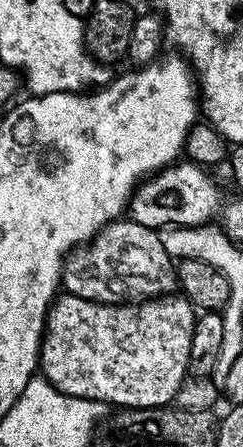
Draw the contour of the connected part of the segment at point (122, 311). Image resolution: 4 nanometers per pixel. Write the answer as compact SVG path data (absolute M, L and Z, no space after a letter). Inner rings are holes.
M63 292L47 310L38 369L48 382L74 398L88 398L111 408L128 410L163 408L176 401L188 377L189 344L193 344L196 317L197 310L191 301L175 292L146 299L138 305L94 302Z

